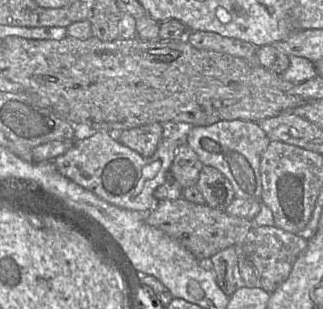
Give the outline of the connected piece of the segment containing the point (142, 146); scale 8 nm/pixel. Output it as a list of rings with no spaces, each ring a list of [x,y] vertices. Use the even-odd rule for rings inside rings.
[[[155,122],[124,130],[115,134],[115,137],[123,145],[147,158],[155,153],[162,140],[162,128],[161,123]]]

